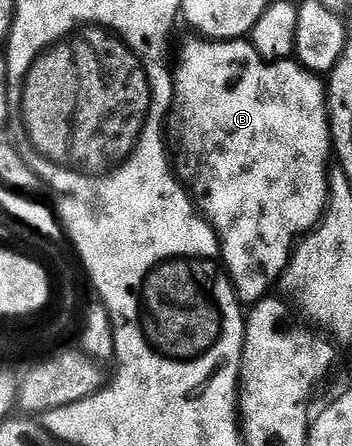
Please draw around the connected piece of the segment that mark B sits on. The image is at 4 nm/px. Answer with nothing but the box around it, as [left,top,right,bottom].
[167,36,335,304]

